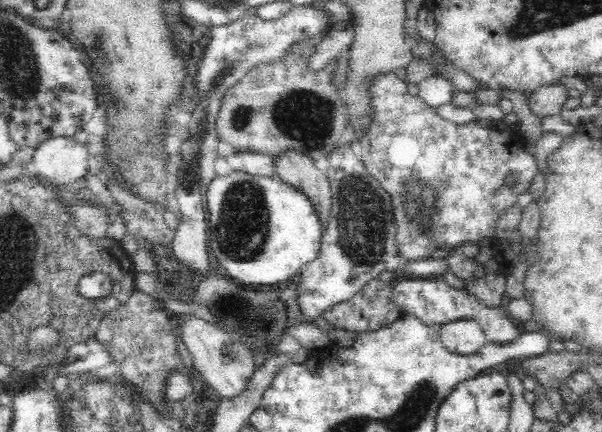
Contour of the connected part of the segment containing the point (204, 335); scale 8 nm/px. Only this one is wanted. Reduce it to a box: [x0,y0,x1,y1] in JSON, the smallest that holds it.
[179,314,254,399]

